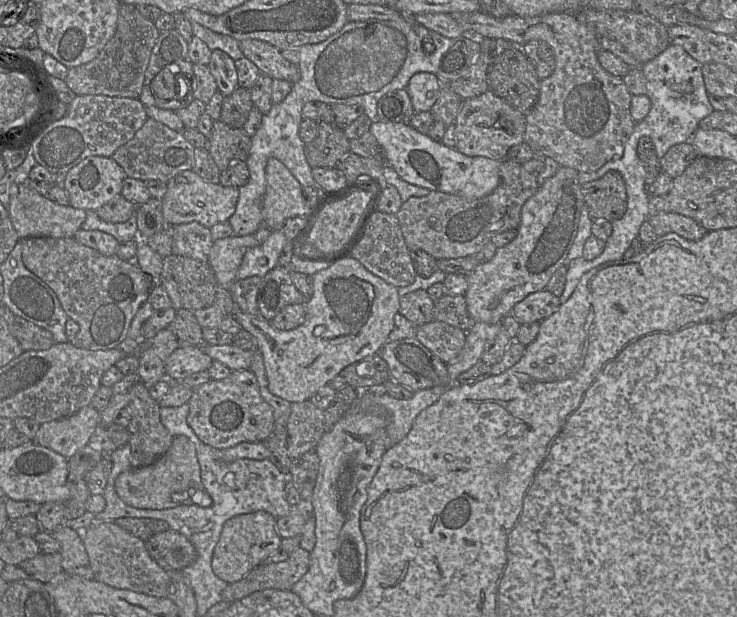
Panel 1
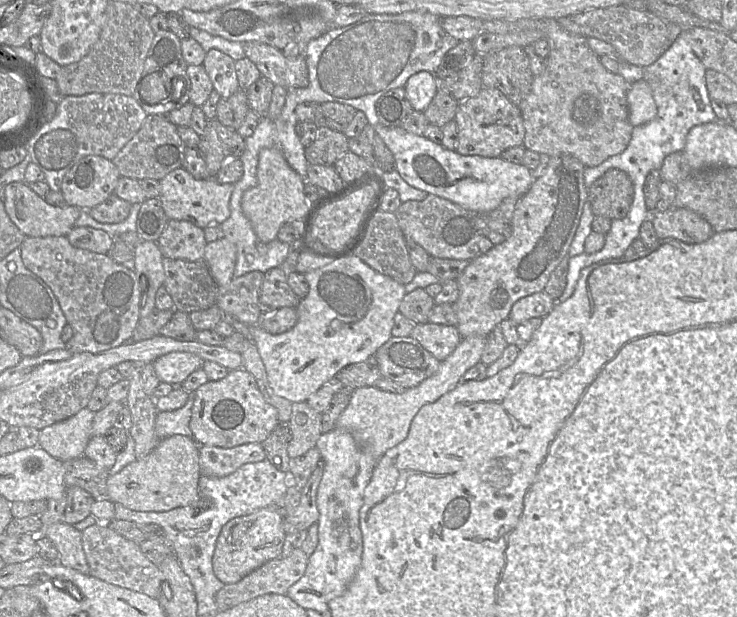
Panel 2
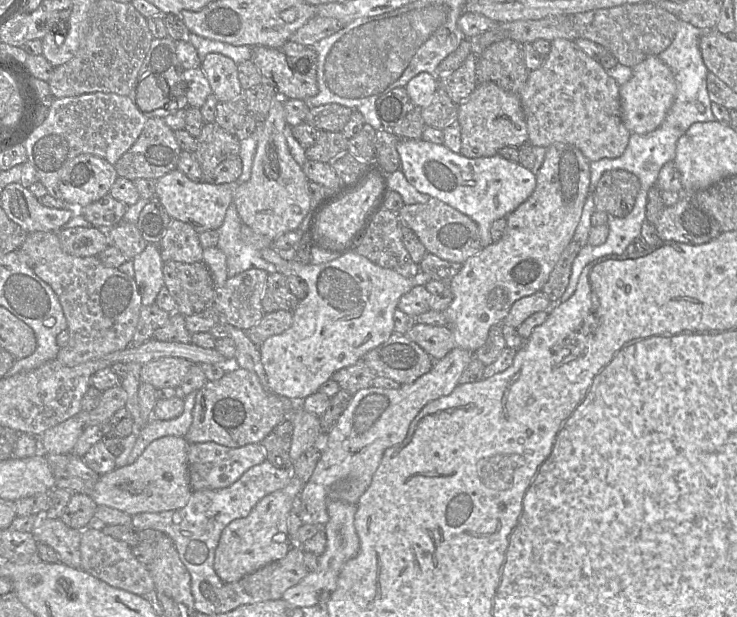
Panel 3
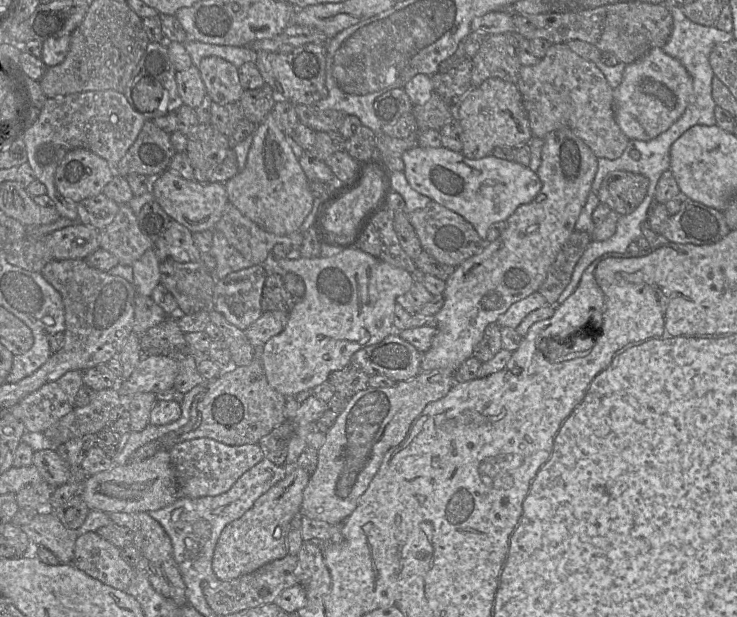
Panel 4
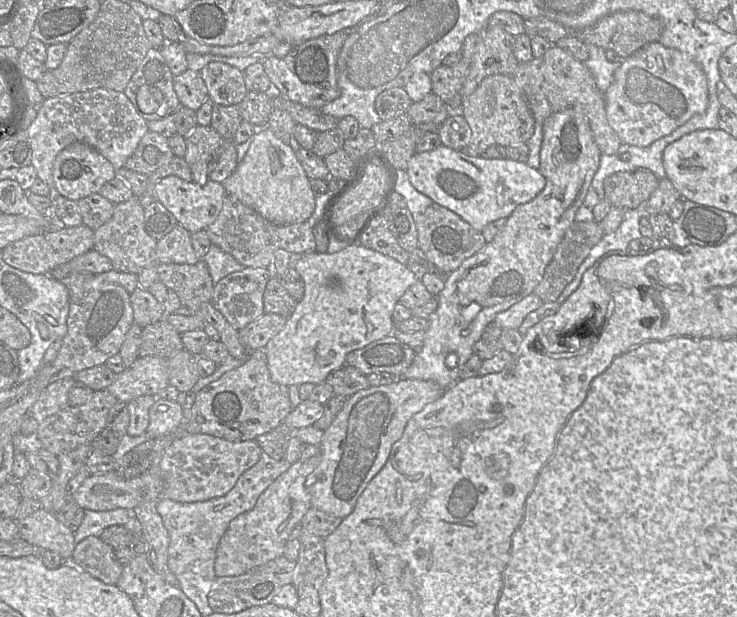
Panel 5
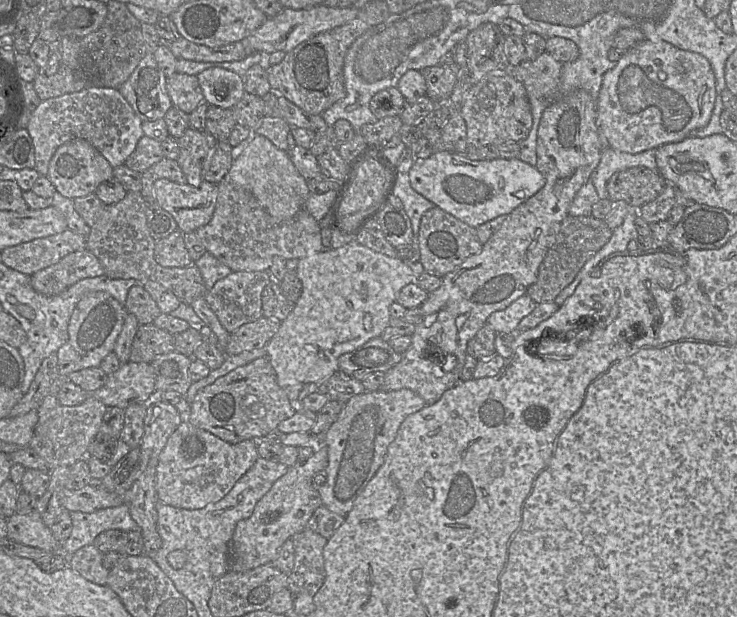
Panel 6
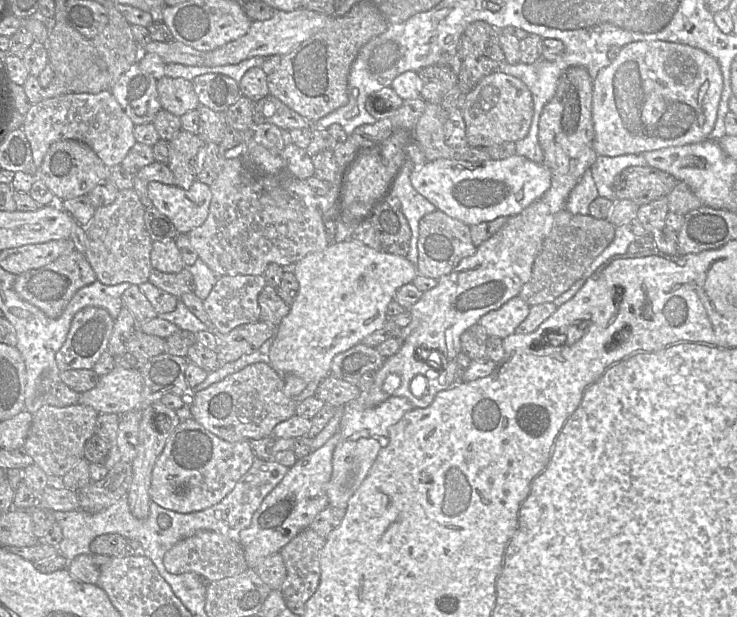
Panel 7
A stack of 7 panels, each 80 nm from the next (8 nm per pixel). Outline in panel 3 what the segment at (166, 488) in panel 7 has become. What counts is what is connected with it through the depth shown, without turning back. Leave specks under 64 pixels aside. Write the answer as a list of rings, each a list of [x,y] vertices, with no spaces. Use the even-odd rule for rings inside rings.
[[[216,442],[190,443],[187,452],[189,483],[193,491],[218,490],[231,486],[249,468],[265,461],[261,443],[251,443],[231,448]]]

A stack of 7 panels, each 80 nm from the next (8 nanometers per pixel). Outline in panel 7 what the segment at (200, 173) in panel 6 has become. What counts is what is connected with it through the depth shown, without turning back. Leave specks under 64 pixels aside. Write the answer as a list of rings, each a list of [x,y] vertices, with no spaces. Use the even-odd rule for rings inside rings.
[[[180,130],[169,141],[168,167],[172,171],[176,185],[189,189],[196,178],[196,158],[206,143],[191,132]]]

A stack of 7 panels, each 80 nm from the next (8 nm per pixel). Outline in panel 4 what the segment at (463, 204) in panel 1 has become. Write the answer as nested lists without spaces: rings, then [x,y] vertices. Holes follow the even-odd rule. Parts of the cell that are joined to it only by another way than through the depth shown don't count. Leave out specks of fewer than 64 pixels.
[[[430,201],[422,209],[407,212],[407,218],[419,238],[422,249],[442,264],[457,267],[485,247],[486,240],[480,238],[468,221],[434,201]]]

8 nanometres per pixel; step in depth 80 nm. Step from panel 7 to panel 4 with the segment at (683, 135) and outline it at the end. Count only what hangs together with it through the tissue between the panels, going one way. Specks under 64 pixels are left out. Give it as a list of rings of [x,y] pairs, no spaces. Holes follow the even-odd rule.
[[[653,48],[643,57],[627,64],[620,85],[613,89],[615,119],[629,139],[648,141],[665,132],[684,113],[693,94],[693,81],[686,68],[662,48]]]

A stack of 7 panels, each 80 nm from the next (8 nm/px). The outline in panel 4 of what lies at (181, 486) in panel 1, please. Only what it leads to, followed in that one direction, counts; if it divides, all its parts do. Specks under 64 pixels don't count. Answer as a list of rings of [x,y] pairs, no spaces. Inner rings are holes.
[[[160,450],[141,462],[113,465],[107,471],[85,479],[79,492],[90,510],[105,513],[121,512],[137,514],[164,508],[178,497],[178,488],[168,450]]]

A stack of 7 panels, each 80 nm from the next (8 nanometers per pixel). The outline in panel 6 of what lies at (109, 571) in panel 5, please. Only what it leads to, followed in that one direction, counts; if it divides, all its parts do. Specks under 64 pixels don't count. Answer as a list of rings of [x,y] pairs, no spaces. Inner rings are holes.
[[[93,544],[86,545],[68,557],[68,566],[88,581],[106,585],[109,569],[103,565],[103,555]]]

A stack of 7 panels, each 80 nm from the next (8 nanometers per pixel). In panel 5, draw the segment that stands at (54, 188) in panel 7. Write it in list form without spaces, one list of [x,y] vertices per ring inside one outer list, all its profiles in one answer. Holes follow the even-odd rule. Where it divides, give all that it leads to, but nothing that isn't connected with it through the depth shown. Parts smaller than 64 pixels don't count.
[[[77,142],[58,153],[52,175],[57,191],[77,201],[99,193],[101,187],[115,177],[116,171],[93,147]]]

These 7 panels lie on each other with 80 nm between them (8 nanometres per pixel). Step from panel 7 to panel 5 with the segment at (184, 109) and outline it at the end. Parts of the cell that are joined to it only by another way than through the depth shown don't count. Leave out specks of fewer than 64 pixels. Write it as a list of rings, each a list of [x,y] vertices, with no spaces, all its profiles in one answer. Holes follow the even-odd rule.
[[[187,69],[174,76],[174,90],[182,106],[198,110],[208,98],[208,91],[198,71]]]

